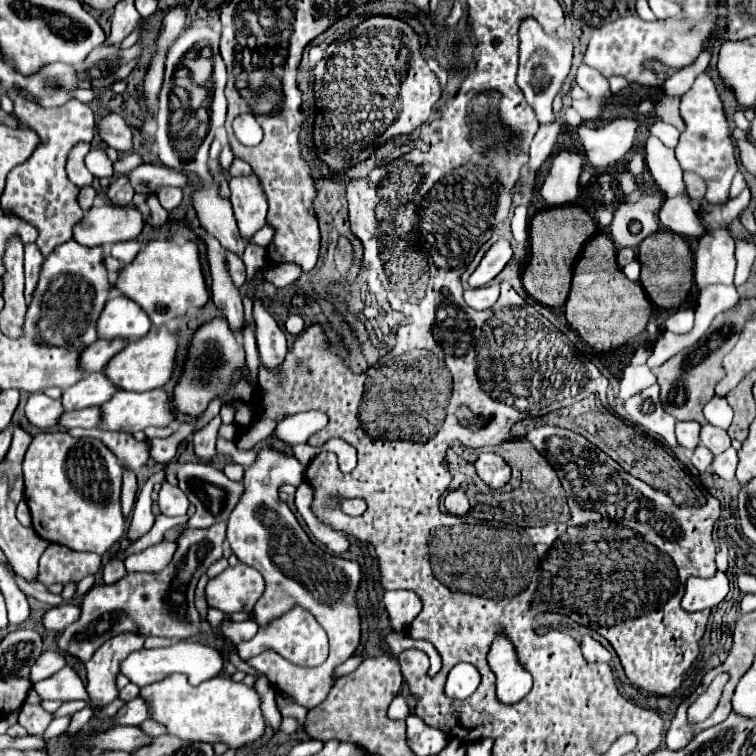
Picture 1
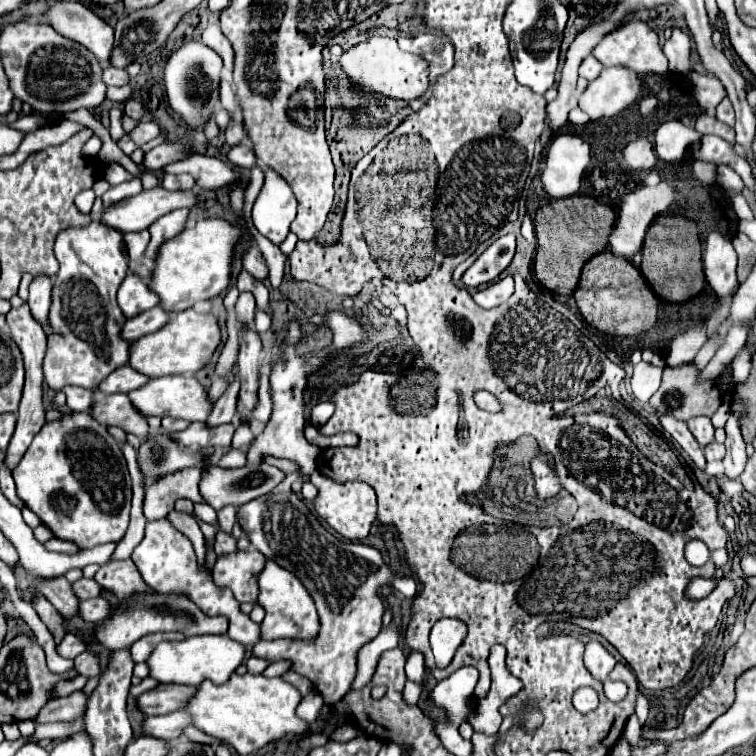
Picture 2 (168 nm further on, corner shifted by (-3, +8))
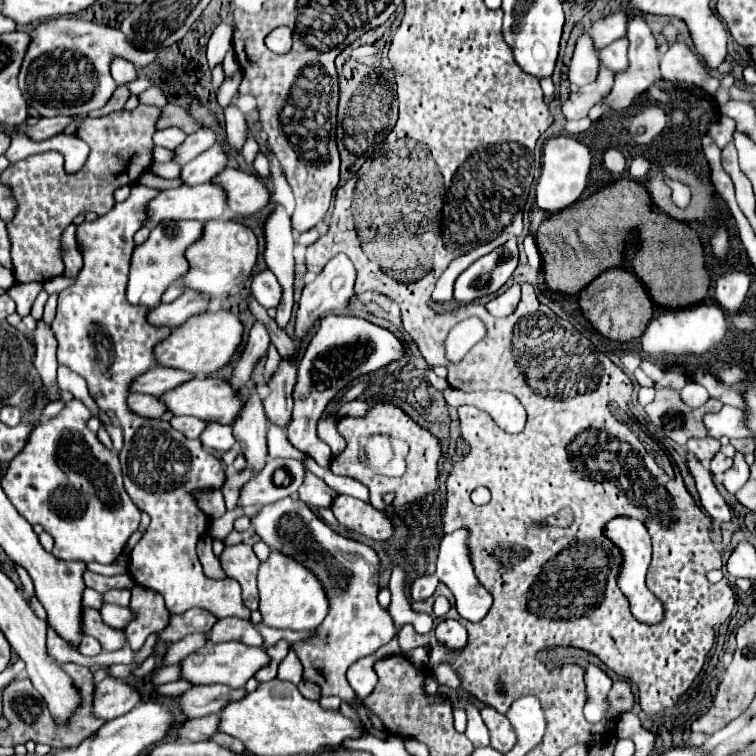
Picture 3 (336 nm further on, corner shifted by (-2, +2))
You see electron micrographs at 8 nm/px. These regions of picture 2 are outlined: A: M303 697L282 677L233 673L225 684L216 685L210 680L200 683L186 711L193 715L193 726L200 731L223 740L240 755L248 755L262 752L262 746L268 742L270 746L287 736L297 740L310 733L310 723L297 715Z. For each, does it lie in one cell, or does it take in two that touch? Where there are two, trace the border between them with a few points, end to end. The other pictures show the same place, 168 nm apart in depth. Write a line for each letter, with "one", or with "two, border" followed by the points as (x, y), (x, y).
A: one

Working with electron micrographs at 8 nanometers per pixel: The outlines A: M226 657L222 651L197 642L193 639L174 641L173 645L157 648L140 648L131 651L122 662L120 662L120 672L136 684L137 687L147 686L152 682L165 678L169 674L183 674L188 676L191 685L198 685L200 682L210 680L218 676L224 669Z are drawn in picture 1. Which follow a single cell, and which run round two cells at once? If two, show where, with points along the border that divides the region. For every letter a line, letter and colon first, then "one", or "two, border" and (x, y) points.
A: one

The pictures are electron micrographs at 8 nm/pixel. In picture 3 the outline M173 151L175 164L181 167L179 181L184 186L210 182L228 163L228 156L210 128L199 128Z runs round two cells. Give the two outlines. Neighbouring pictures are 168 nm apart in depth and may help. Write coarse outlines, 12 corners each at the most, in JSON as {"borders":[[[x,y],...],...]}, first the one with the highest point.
{"borders":[[[199,128],[173,151],[180,167],[216,143],[210,128]],[[221,143],[181,167],[184,186],[210,182],[228,163]]]}

